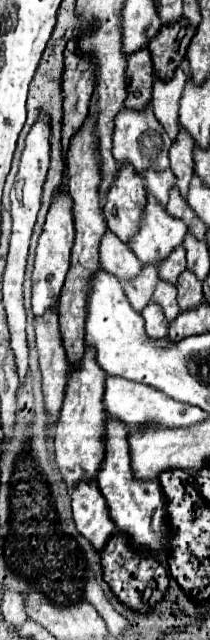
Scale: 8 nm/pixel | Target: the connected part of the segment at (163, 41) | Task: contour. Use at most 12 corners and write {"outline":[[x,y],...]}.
{"outline":[[184,19],[148,45],[158,79],[170,81],[194,31]]}

